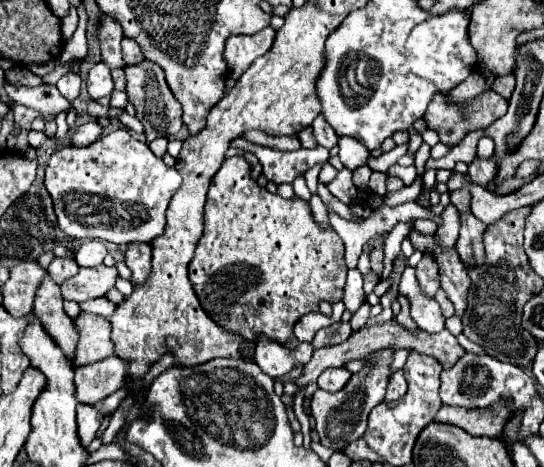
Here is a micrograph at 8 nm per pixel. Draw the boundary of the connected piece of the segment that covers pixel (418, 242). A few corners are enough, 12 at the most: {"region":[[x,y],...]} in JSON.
{"region":[[412,230],[408,238],[414,248],[426,252],[436,240]]}

